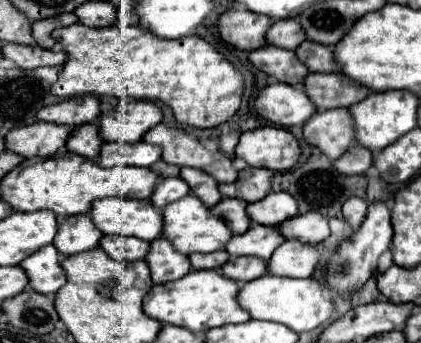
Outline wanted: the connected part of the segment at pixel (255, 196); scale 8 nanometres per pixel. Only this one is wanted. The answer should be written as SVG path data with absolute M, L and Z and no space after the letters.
M246 167L238 173L238 179L234 183L218 185L218 189L220 189L222 197L236 197L246 203L254 203L254 201L260 201L268 195L270 181L272 181L270 169Z

